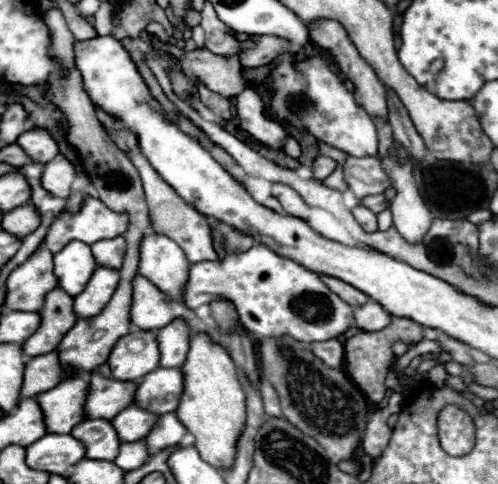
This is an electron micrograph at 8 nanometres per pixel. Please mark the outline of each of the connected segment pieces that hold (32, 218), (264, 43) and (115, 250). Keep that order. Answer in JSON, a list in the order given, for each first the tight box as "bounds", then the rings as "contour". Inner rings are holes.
[{"bounds":[1,204,39,238],"contour":[[[25,204],[25,206],[19,206],[11,212],[7,212],[3,216],[1,226],[5,232],[9,232],[13,236],[25,238],[39,226],[39,214],[31,204]]]},{"bounds":[239,36,291,68],"contour":[[[259,36],[251,38],[241,50],[239,50],[239,62],[243,68],[257,68],[267,66],[279,52],[289,50],[291,42],[275,36]]]},{"bounds":[91,236,125,270],"contour":[[[123,236],[95,242],[91,246],[91,250],[93,250],[97,266],[121,270],[121,264],[123,264],[123,258],[125,258],[125,238]]]}]

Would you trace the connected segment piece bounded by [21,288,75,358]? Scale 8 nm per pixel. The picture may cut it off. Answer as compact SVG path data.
M53 288L43 302L43 310L39 310L41 324L39 328L21 344L21 350L25 356L41 356L47 352L53 352L61 338L69 332L69 328L75 324L73 314L73 298L65 294L61 288Z

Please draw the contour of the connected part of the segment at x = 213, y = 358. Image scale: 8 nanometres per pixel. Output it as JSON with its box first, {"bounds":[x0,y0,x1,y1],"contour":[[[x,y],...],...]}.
{"bounds":[175,332,245,468],"contour":[[[197,332],[191,334],[191,348],[181,372],[185,384],[175,414],[187,432],[195,436],[201,458],[215,468],[229,468],[235,458],[235,442],[245,426],[245,392],[237,380],[235,364],[221,344],[213,342],[209,334]]]}

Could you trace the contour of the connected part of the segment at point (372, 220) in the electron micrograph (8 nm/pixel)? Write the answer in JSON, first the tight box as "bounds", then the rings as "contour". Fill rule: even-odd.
{"bounds":[351,206,377,232],"contour":[[[357,206],[357,208],[353,208],[351,212],[353,212],[355,220],[359,222],[359,226],[361,226],[365,232],[375,232],[375,230],[377,230],[377,218],[375,218],[375,214],[373,214],[369,208]]]}

